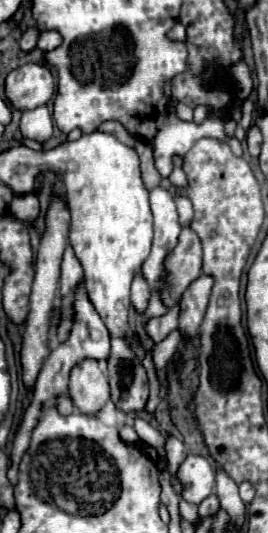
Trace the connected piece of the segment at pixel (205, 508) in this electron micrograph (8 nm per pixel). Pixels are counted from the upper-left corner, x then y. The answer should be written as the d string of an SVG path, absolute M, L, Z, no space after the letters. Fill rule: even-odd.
M212 493L212 495L208 495L208 499L204 499L204 501L198 505L198 515L200 515L200 517L208 517L208 515L214 515L218 509L220 509L220 501L218 501L218 497Z

